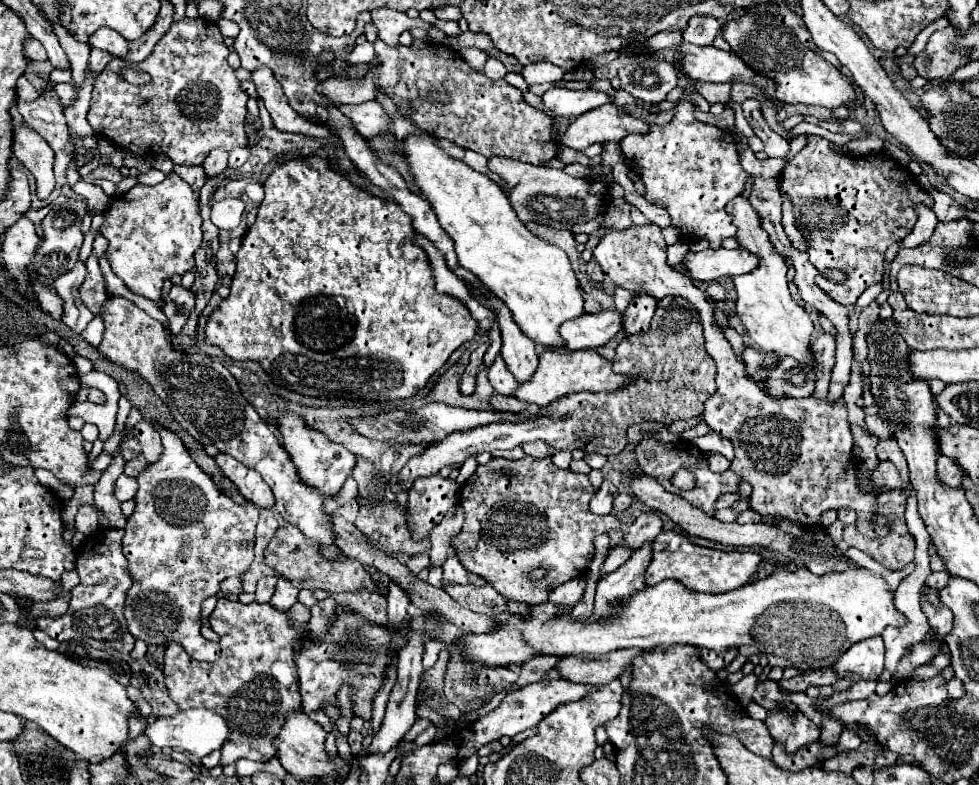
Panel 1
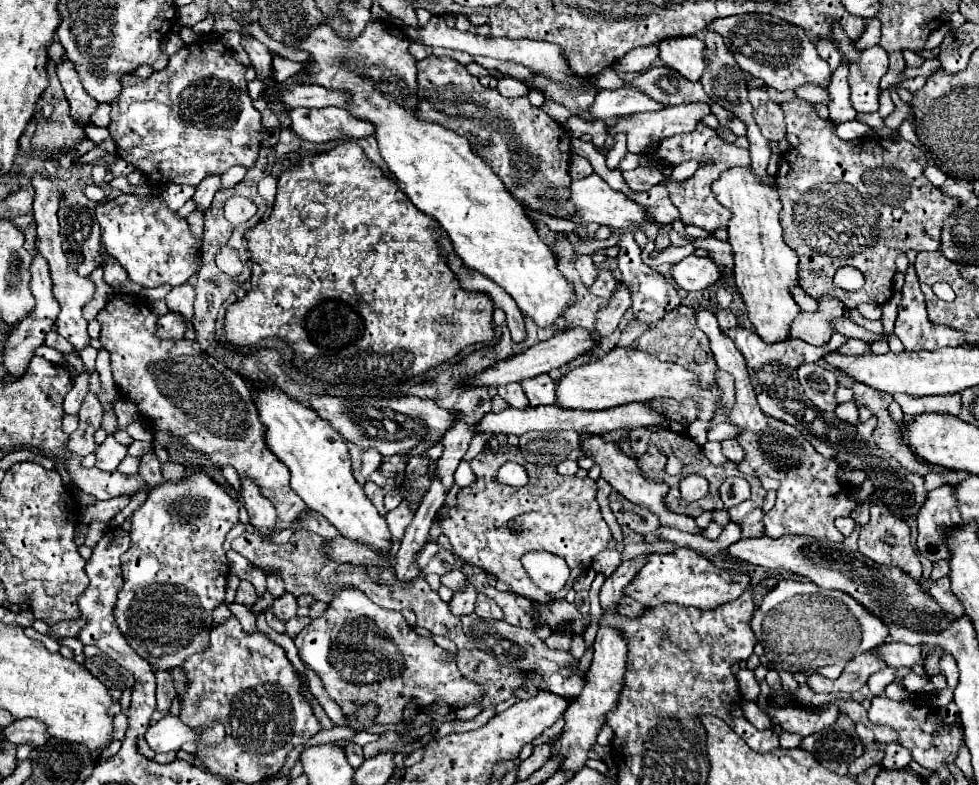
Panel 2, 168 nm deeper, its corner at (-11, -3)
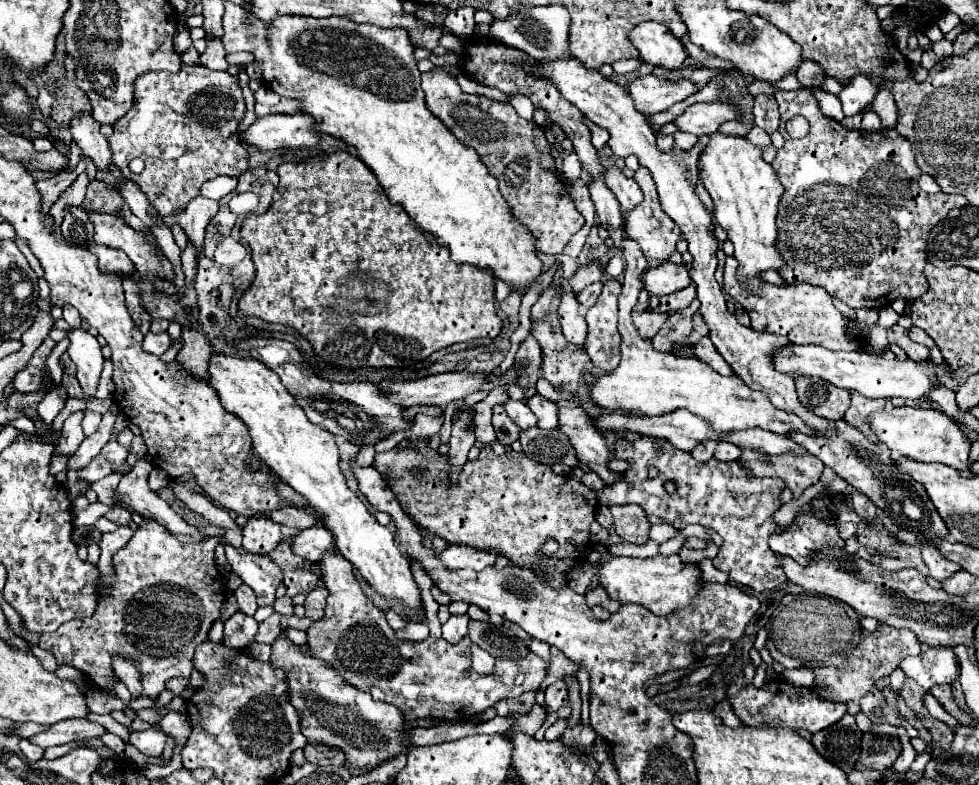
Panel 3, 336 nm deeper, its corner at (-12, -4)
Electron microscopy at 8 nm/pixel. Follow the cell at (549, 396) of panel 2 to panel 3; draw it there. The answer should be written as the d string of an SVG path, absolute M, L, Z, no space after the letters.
M535 393L533 397L527 399L527 405L529 409L537 415L537 425L541 429L555 429L557 427L557 421L559 421L559 407L555 401L551 399L545 399L541 397L539 393Z

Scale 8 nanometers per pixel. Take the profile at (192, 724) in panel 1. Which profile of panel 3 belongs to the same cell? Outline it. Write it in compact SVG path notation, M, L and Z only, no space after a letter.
M149 727L147 731L131 733L131 745L135 745L141 753L149 757L159 757L167 745L167 733L157 727Z

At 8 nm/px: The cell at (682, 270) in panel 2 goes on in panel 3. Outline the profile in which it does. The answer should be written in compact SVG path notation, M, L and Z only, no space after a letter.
M663 263L659 267L649 269L643 275L643 283L653 295L669 295L679 289L685 289L691 283L691 265L681 263Z

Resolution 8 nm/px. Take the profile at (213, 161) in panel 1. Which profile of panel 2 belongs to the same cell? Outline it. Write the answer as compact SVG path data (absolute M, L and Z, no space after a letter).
M210 176L210 178L202 180L192 196L192 200L196 202L196 210L202 210L202 212L208 210L218 188L220 188L220 176Z

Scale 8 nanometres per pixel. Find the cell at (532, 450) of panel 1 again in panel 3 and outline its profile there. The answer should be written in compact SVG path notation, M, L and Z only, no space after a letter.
M539 427L525 429L521 431L519 441L525 455L537 463L543 463L543 465L563 463L569 467L577 467L577 453L573 445L569 443L567 435L559 427L557 429L539 429Z

